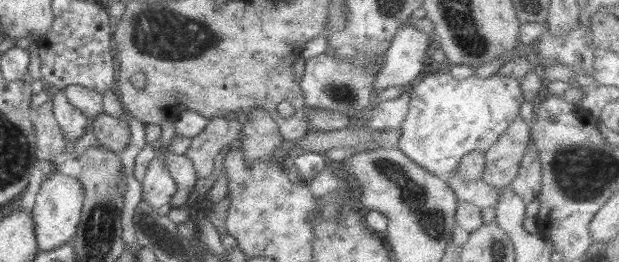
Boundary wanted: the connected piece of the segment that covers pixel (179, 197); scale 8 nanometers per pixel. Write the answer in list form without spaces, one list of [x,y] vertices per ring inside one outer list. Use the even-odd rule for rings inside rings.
[[[169,151],[166,153],[166,156],[164,154],[163,164],[176,183],[176,193],[172,195],[170,204],[172,207],[182,206],[188,203],[189,195],[194,190],[194,186],[198,180],[196,176],[197,172],[187,155],[178,156],[173,153],[170,154]]]

